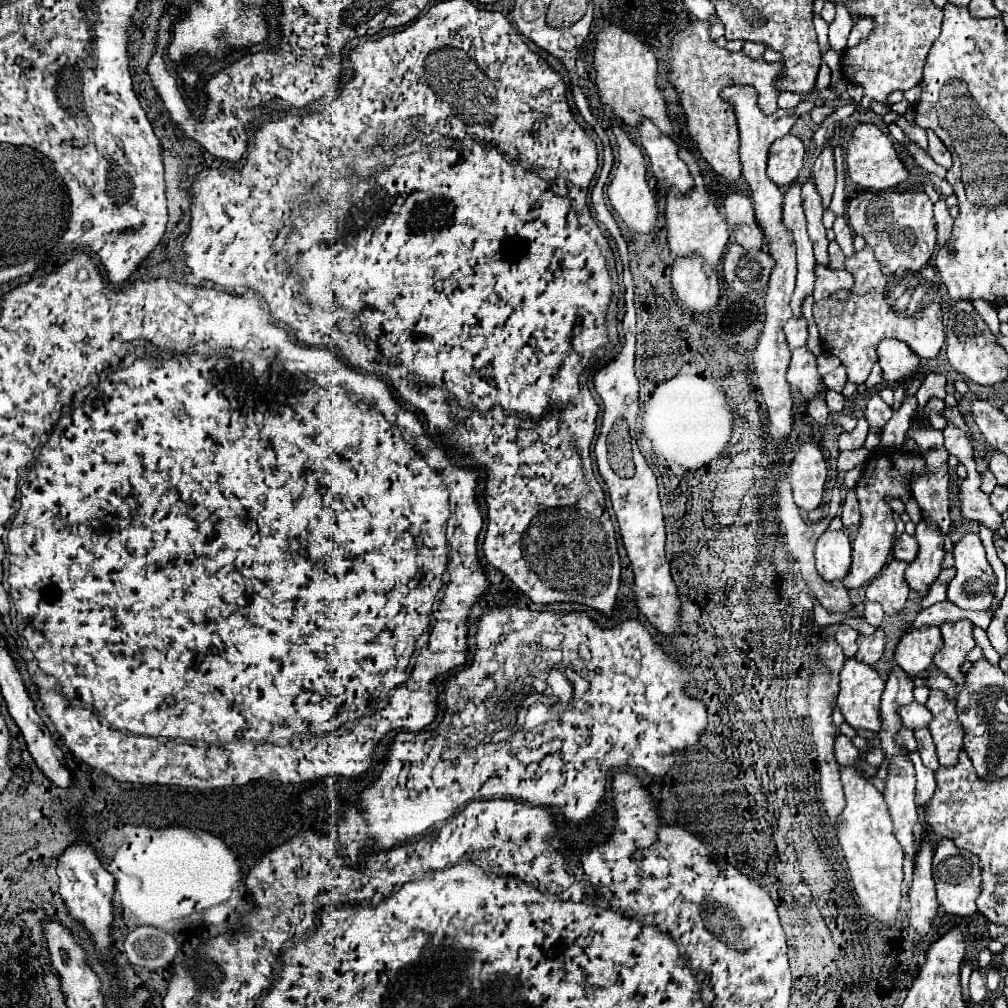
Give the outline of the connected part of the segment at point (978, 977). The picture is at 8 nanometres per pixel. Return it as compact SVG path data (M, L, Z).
M974 968L970 976L970 1000L980 1004L984 1002L984 998L986 998L986 978L978 968Z

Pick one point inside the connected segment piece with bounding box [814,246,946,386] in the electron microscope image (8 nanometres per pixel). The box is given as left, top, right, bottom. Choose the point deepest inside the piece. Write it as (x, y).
(906, 305)

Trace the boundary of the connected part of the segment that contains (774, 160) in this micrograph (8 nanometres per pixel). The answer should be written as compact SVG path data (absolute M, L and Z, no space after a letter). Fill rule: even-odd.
M786 136L770 146L768 178L778 186L788 186L798 178L804 164L804 144L796 136Z

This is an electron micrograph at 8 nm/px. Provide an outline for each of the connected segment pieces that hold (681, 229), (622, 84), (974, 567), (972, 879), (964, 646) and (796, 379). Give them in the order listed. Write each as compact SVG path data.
M680 148L678 156L690 168L690 174L694 178L694 186L688 192L680 192L680 190L674 190L674 188L670 188L666 192L664 216L666 216L666 232L668 232L670 252L674 256L686 256L686 254L698 252L698 254L702 254L706 258L706 262L710 266L718 266L718 262L720 262L720 258L724 254L726 242L728 242L728 238L732 234L730 224L720 216L720 212L718 212L718 208L714 204L708 204L710 194L706 192L706 186L704 186L704 180L702 180L702 174L700 174L700 168L698 168L694 156L686 148Z
M608 24L596 34L594 48L594 70L600 102L610 106L614 114L630 128L636 128L642 118L650 118L660 132L672 134L672 122L666 116L666 102L656 86L658 62L648 46L644 46L634 34L626 32L622 26Z
M966 534L960 542L954 544L954 568L956 576L948 584L948 600L962 610L986 610L996 590L996 576L986 560L986 550L978 534Z
M948 838L940 840L934 858L932 858L932 876L936 882L936 894L938 902L948 914L954 916L972 916L977 911L976 896L980 894L980 868L978 868L978 856L970 852L962 852L950 842Z
M958 620L958 622L944 622L940 626L944 646L938 654L934 654L934 666L948 674L948 678L954 678L958 686L964 684L966 674L960 672L960 664L966 660L966 654L976 646L972 638L974 624L970 620Z
M806 346L792 350L792 362L788 368L788 382L800 390L806 402L814 400L826 388L820 388L820 378L816 370L816 358Z

